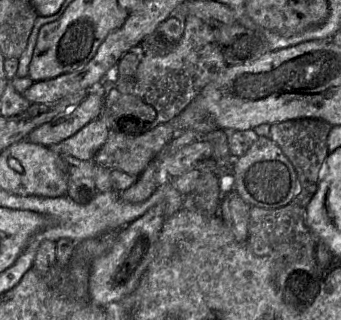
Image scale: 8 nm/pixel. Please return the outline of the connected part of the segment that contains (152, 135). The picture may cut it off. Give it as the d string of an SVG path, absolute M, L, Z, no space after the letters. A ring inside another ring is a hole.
M179 116L138 136L109 130L105 143L94 156L94 162L139 177L176 136L178 129Z

